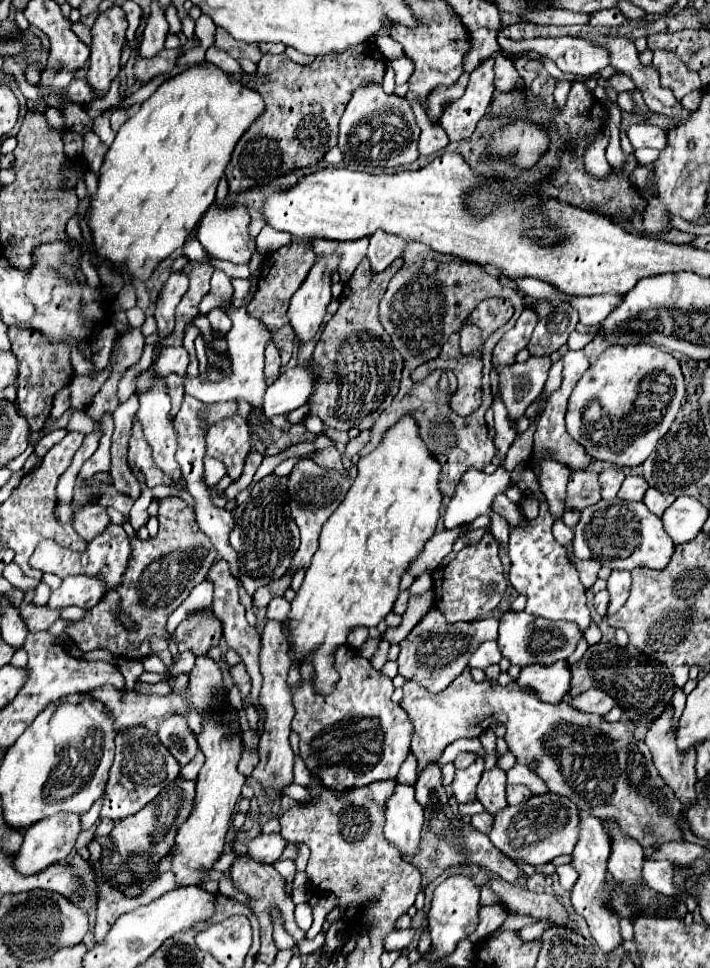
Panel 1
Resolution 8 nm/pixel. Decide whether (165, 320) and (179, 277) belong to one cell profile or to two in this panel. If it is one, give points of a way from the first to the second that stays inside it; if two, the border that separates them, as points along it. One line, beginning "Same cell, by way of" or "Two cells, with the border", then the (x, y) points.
Same cell, by way of (166, 294)

